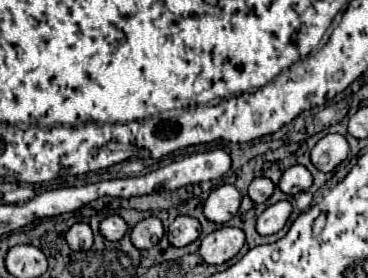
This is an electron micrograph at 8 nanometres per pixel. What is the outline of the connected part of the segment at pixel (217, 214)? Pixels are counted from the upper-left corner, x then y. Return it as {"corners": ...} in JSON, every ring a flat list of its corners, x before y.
{"corners":[[222,185,210,193,204,203,204,215,208,221,224,225,228,223,240,207,240,191,234,185]]}

